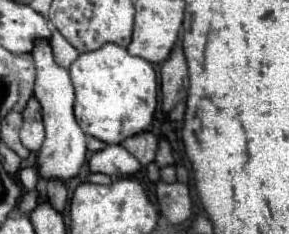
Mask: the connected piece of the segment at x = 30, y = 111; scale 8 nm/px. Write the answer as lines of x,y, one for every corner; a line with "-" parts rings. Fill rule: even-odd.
34,95
28,99
22,115
24,115
24,125
20,131
22,145
30,151
38,151
42,147
42,141
44,141
44,125
40,121
42,119
40,117
40,103

